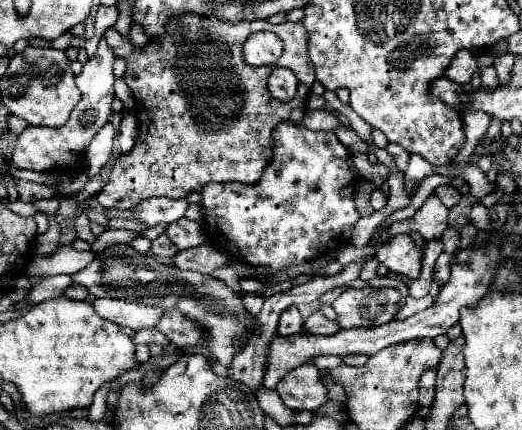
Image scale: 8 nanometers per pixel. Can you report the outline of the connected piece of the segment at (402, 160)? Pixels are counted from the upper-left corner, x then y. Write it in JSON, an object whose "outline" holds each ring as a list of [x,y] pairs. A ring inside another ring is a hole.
{"outline":[[[390,144],[390,148],[388,148],[388,152],[392,154],[392,158],[394,158],[398,170],[400,170],[400,172],[406,172],[406,166],[408,166],[410,154],[408,154],[402,146],[392,146],[392,144]]]}

